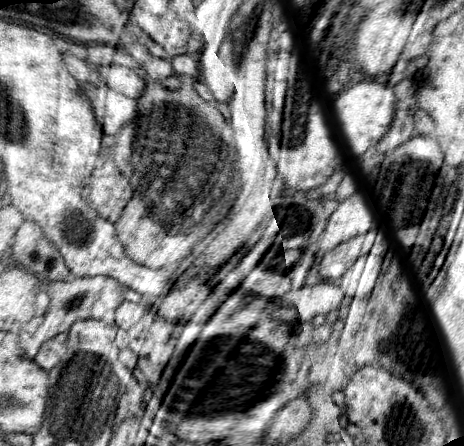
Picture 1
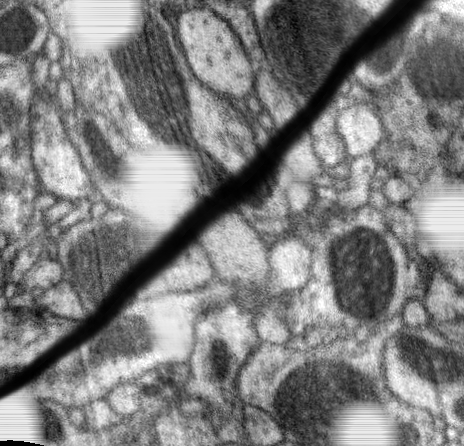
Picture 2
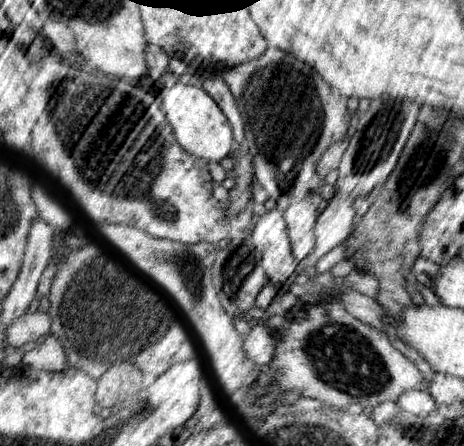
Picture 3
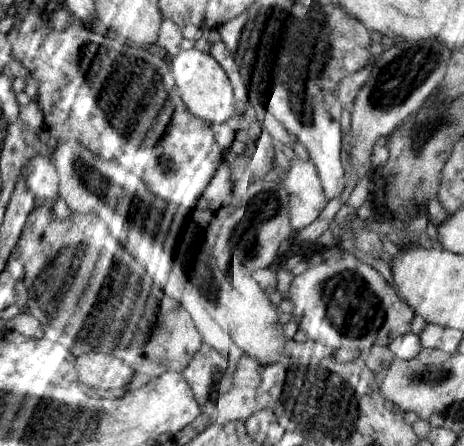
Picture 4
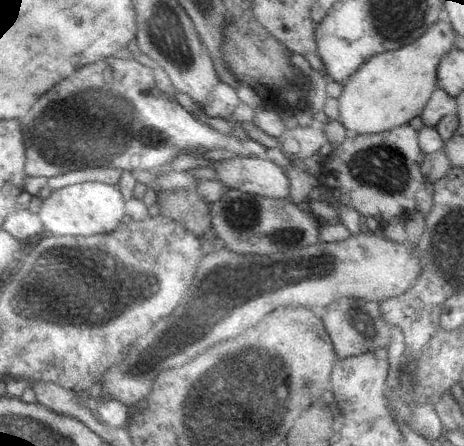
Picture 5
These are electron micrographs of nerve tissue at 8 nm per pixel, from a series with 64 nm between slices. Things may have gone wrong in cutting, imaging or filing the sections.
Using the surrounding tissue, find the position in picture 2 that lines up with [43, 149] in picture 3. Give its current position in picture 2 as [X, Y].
[97, 59]

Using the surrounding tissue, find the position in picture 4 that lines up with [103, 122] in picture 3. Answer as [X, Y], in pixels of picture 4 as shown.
[123, 79]

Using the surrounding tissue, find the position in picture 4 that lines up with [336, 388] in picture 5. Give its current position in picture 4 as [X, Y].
[154, 385]

